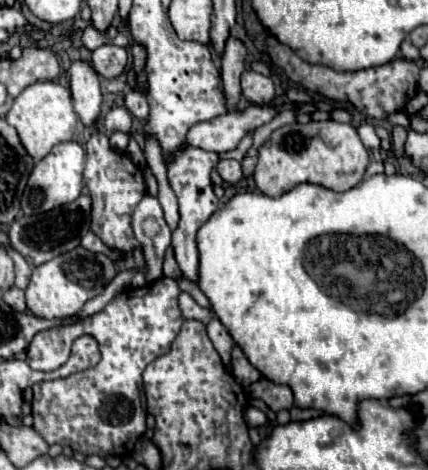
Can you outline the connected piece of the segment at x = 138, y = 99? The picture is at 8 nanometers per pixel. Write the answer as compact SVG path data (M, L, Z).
M130 90L126 96L124 96L124 102L126 102L126 108L138 118L138 120L146 120L148 118L148 102L146 102L146 96L138 90Z

